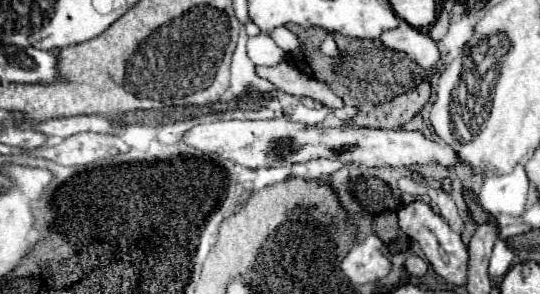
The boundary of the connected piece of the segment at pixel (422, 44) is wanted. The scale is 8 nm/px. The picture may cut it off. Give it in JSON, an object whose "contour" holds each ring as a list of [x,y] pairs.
{"contour":[[[402,25],[390,31],[384,31],[378,41],[382,41],[386,47],[394,51],[406,53],[412,61],[416,61],[422,69],[430,71],[438,61],[440,61],[440,51],[438,45],[430,39],[430,35],[420,33],[418,29],[410,25]]]}

